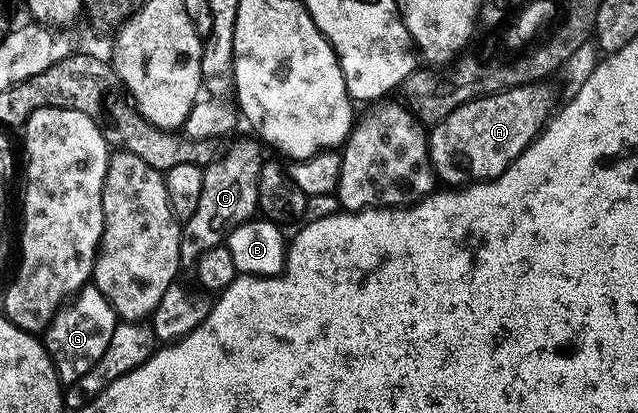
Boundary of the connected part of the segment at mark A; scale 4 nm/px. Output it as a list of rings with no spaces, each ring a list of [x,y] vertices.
[[[548,81],[527,83],[524,87],[506,89],[493,95],[483,95],[458,105],[458,109],[454,109],[454,113],[450,113],[442,123],[435,124],[431,128],[428,136],[428,152],[437,176],[443,182],[445,179],[448,182],[445,184],[448,185],[483,183],[486,179],[498,177],[544,130],[554,108],[557,106],[552,85]]]

